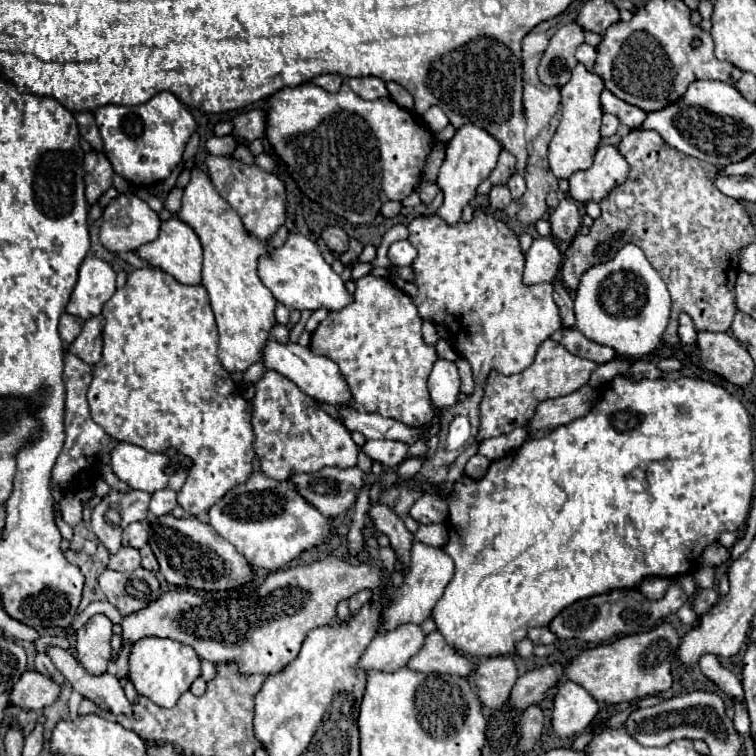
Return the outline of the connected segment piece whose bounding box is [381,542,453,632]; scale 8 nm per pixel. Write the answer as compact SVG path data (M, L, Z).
M415 542L413 544L413 554L411 554L411 570L405 576L405 584L395 590L395 594L391 596L389 604L383 610L381 632L397 628L397 626L407 624L407 622L421 624L431 614L437 600L443 596L443 590L447 588L451 578L453 578L453 560L451 560L451 556L443 548L433 548L433 546Z

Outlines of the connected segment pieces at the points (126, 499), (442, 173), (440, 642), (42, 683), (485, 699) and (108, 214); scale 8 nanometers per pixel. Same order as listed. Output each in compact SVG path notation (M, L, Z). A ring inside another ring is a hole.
M113 490L95 506L91 516L91 528L99 542L109 550L109 554L119 552L121 532L125 526L147 518L149 500L151 494L143 490L129 490L127 494Z
M473 124L461 126L455 136L447 142L447 150L445 150L445 160L443 166L439 170L439 178L437 178L437 186L445 192L445 200L441 204L441 208L437 210L437 214L447 222L447 224L457 224L461 218L461 210L475 198L475 188L491 174L491 170L497 164L501 152L501 144L487 134L483 128L477 128Z
M437 630L427 636L425 646L409 660L407 666L425 674L441 672L453 676L469 676L473 672L473 662L469 660L469 656L451 648L445 642L443 634L439 634Z
M25 672L19 682L11 688L11 704L25 710L41 710L51 706L59 694L61 684L39 674L39 672Z
M509 656L485 658L477 666L473 678L479 690L479 700L489 708L501 708L517 680L517 668Z
M121 194L119 198L115 198L103 212L103 224L101 224L101 244L115 254L123 254L123 252L137 252L139 246L153 242L159 236L159 228L161 228L161 220L157 216L157 212L153 212L141 198L137 196L125 196Z

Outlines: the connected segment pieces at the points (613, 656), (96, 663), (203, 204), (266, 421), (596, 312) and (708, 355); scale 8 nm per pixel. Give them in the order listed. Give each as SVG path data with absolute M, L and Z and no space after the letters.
M667 622L643 634L623 636L611 644L603 644L603 646L581 652L573 662L565 664L565 672L559 678L559 684L565 680L577 682L601 706L655 696L659 692L665 692L673 682L671 664L679 648L679 640L681 638L677 630Z
M95 614L77 630L77 658L89 674L103 674L111 658L113 622L105 614Z
M197 164L191 168L191 182L185 186L183 204L177 214L189 224L203 244L203 286L209 292L211 310L219 330L219 360L227 372L245 372L251 364L263 360L263 350L277 324L277 298L257 276L257 264L267 246L249 234L235 210L219 196L207 172Z
M275 370L263 372L255 382L255 398L251 412L251 426L255 432L253 450L259 458L261 470L275 480L287 480L295 474L317 472L325 466L349 468L357 464L359 446L353 442L349 430L335 422L321 406L303 394L289 378Z
M635 244L619 248L609 262L585 270L573 300L577 330L589 340L613 348L619 356L641 358L653 352L669 322L671 298L667 286Z
M697 332L701 364L725 380L745 386L755 376L753 360L747 348L725 332Z

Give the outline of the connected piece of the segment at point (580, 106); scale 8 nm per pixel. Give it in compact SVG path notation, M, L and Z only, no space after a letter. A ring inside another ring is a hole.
M583 64L575 66L575 70L571 72L571 80L567 82L567 86L561 88L561 120L549 146L549 166L557 178L571 178L573 172L591 166L601 140L599 128L603 112L599 96L603 88L603 78L595 72L589 72Z

